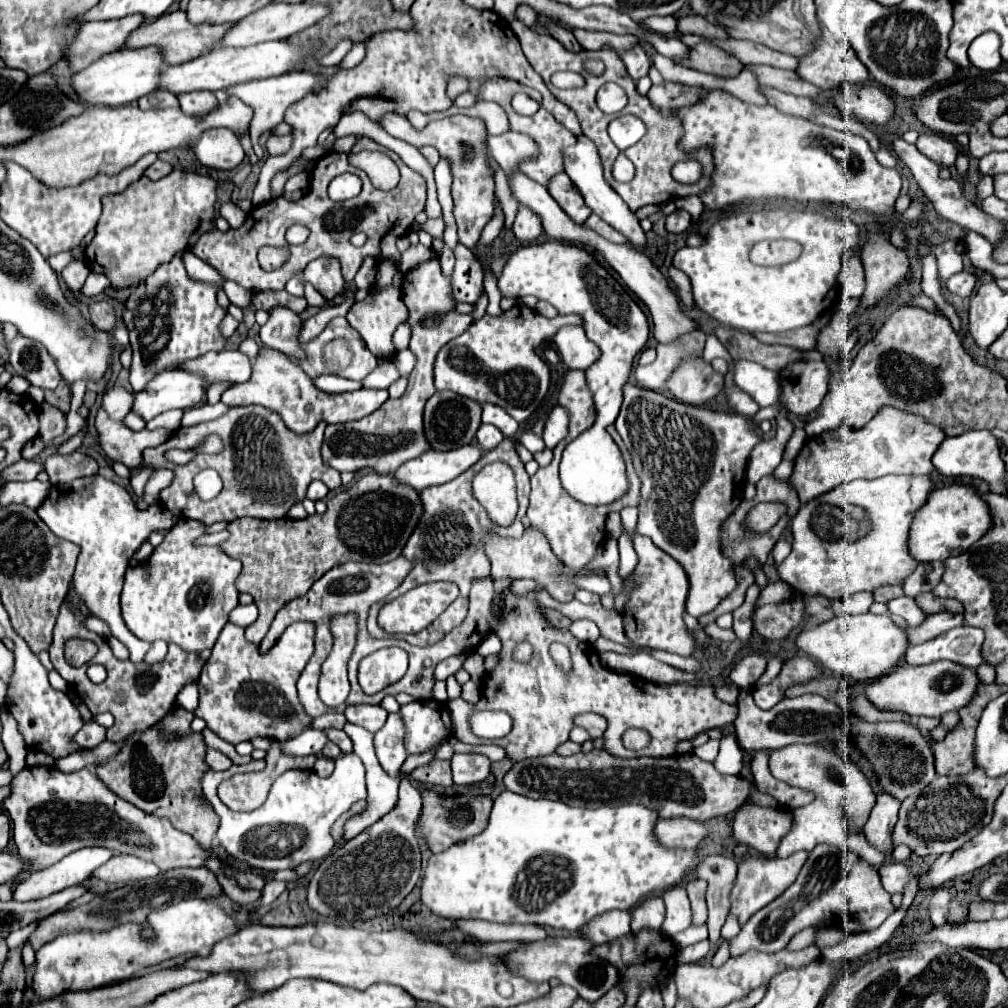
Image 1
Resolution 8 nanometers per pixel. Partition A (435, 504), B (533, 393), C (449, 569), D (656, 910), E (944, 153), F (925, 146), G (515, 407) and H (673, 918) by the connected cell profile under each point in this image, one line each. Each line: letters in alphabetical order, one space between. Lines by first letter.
A C
B G
D
E F
H

